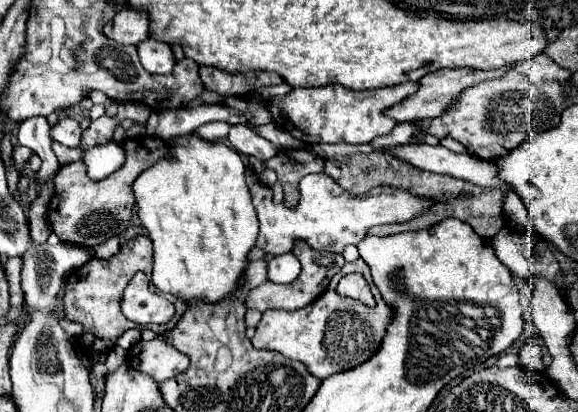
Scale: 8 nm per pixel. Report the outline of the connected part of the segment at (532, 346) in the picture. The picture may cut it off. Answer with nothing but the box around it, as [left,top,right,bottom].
[519,339,546,372]

